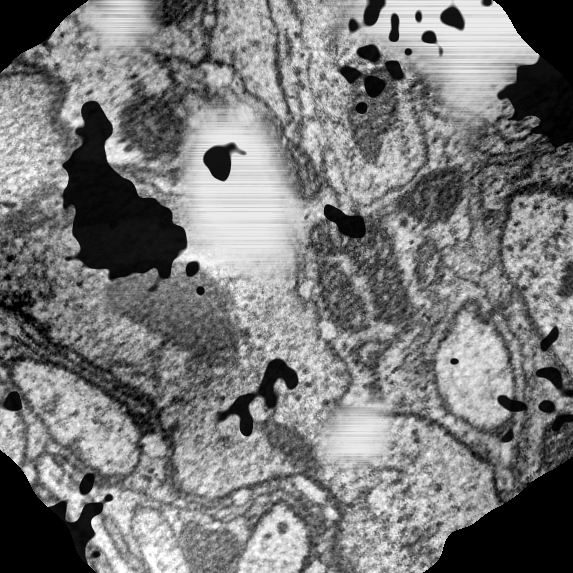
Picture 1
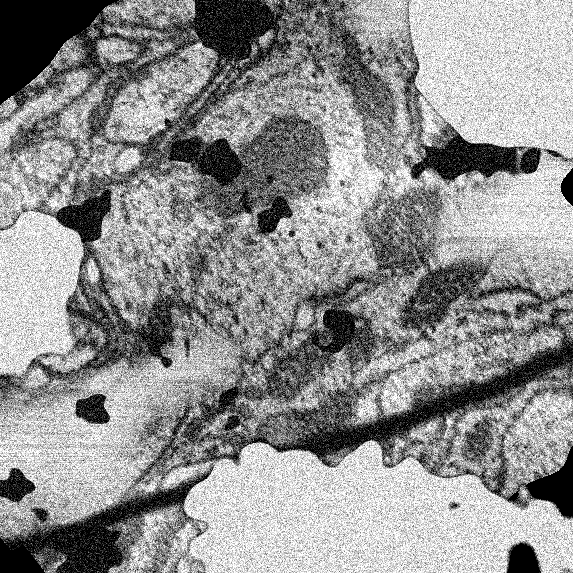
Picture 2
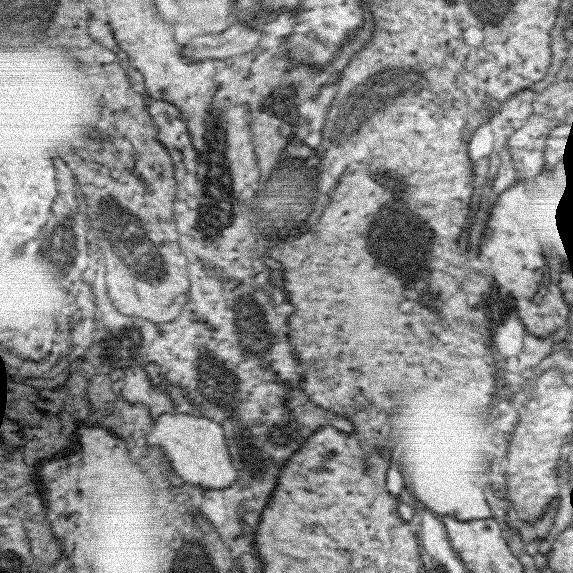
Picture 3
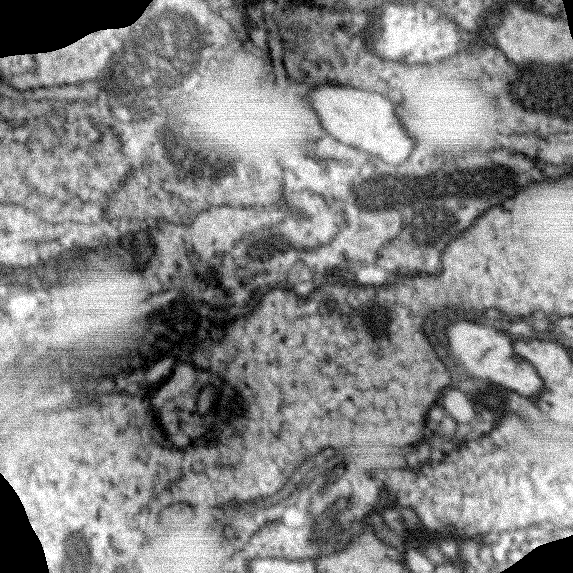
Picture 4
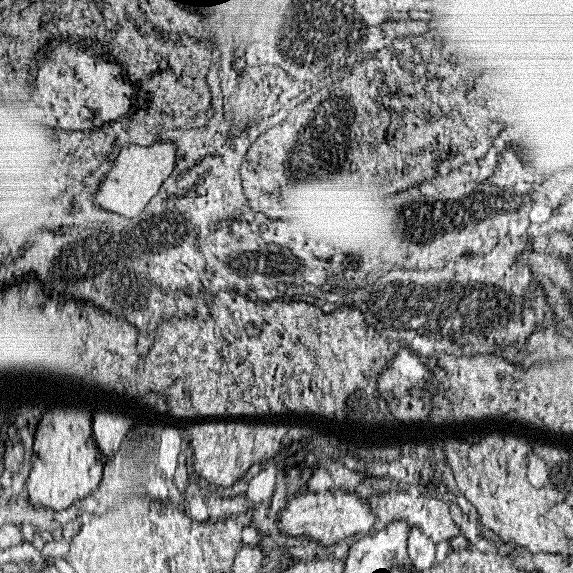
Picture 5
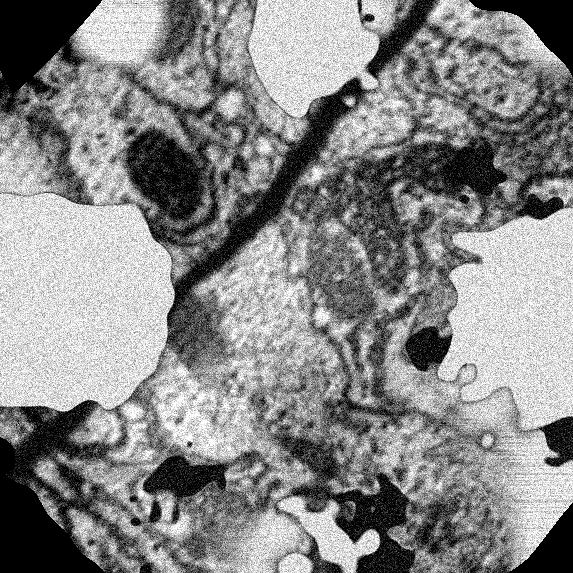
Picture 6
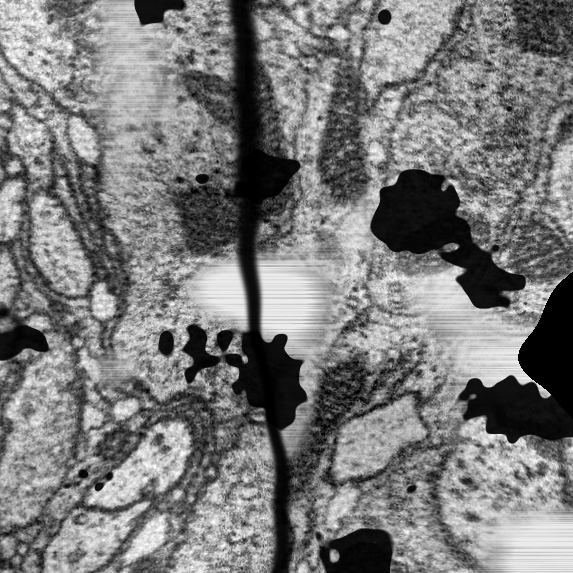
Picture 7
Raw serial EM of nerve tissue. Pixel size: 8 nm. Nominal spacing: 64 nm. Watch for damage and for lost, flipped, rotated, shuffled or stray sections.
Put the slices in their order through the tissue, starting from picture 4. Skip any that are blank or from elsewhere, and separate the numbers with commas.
4, 5, 7, 3, 2, 1, 6

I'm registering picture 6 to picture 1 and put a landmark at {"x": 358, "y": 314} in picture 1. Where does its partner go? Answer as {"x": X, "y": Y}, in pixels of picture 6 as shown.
{"x": 354, "y": 289}

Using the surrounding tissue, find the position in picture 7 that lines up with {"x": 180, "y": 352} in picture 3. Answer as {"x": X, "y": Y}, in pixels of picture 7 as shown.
{"x": 384, "y": 341}

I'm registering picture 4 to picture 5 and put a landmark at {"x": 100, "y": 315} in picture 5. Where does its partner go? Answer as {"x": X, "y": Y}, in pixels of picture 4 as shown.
{"x": 463, "y": 228}

